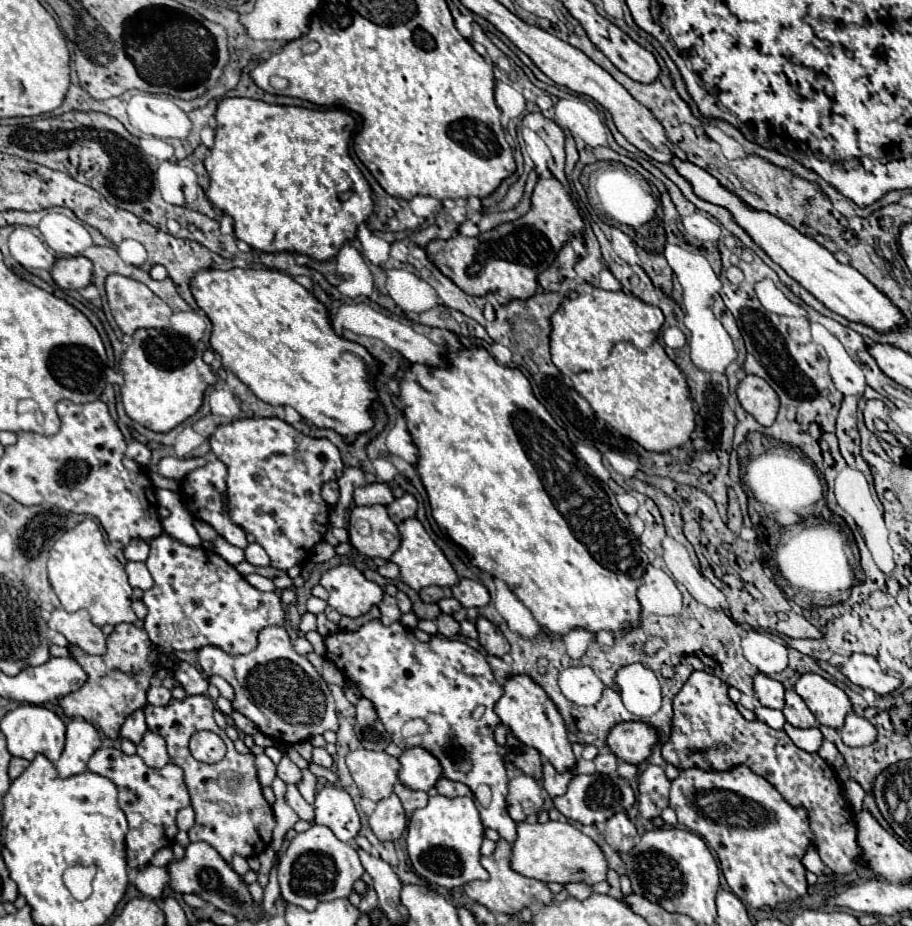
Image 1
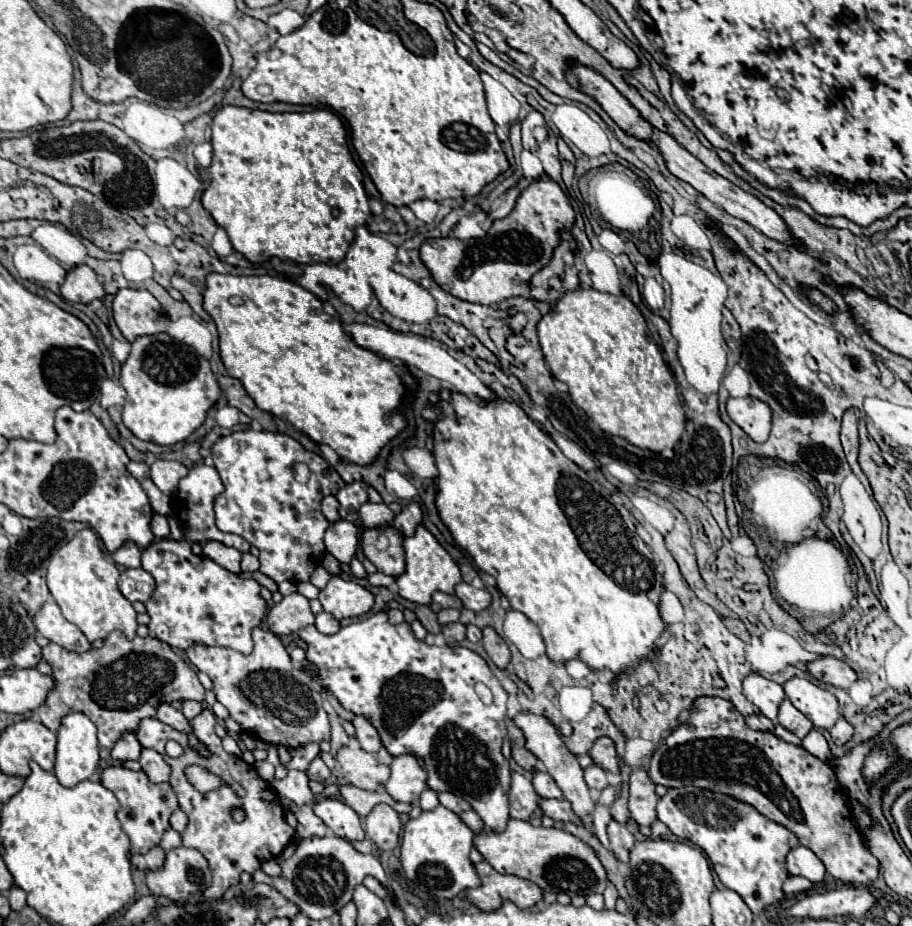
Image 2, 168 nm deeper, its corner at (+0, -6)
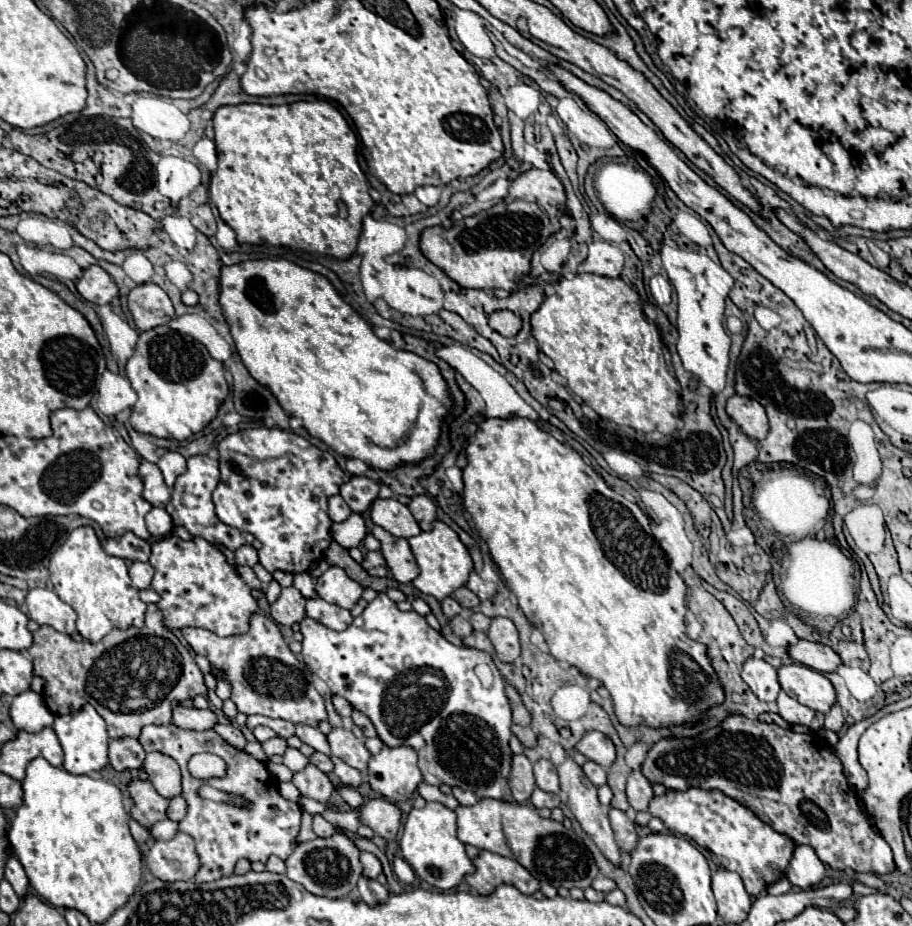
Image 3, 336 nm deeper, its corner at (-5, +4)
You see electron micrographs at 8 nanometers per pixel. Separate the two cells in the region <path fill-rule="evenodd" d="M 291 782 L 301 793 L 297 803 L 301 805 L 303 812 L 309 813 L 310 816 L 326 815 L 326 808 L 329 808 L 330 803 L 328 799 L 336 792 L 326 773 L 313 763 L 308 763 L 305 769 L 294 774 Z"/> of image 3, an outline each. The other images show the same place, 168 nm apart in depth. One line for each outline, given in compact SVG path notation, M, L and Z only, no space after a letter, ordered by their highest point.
M308 763L305 769L297 771L291 782L298 788L301 795L324 804L330 803L328 800L330 795L335 795L336 792L335 786L328 775L320 771L313 763Z
M300 795L297 803L301 805L303 812L309 813L310 816L318 814L326 815L326 808L329 808L328 804L320 803L320 801L315 801L314 799L310 799L310 797L304 797L304 795Z

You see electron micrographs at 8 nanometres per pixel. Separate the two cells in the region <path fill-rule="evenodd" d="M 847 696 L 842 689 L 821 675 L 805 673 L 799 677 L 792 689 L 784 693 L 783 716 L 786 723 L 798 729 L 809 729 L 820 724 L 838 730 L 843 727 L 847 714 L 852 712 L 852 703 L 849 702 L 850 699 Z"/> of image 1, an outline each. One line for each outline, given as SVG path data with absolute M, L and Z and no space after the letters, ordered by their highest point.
M816 673L801 675L792 689L805 701L805 705L820 725L841 729L845 717L852 712L848 695Z
M788 689L784 693L785 706L783 706L783 716L786 723L790 723L798 729L809 729L818 726L813 713L809 711L805 701L795 693L794 689Z

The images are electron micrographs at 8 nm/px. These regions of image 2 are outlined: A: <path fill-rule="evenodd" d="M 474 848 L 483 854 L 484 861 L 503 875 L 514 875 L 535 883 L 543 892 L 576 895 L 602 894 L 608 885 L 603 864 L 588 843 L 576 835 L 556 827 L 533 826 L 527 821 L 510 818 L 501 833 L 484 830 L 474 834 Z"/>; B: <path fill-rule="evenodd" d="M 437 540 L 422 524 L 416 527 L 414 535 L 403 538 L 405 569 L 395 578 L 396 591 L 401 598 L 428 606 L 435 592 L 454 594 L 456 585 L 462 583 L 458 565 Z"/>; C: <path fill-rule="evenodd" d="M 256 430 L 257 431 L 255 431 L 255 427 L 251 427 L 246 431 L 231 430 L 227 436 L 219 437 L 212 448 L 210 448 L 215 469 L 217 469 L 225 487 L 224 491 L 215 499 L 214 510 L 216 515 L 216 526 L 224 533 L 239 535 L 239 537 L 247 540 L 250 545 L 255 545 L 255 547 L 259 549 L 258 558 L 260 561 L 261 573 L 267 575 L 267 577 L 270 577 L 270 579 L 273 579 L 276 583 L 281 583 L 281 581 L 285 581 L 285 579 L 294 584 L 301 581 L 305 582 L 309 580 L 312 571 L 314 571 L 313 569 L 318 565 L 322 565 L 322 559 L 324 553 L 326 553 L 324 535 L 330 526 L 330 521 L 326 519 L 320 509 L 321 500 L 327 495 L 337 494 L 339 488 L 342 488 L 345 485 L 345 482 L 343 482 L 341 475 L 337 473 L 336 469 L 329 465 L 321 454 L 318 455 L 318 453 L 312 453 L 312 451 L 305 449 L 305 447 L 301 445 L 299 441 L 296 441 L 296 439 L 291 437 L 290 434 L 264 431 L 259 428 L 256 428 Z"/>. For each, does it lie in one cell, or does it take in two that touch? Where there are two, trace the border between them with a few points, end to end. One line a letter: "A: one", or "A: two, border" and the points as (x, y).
A: one
B: one
C: one

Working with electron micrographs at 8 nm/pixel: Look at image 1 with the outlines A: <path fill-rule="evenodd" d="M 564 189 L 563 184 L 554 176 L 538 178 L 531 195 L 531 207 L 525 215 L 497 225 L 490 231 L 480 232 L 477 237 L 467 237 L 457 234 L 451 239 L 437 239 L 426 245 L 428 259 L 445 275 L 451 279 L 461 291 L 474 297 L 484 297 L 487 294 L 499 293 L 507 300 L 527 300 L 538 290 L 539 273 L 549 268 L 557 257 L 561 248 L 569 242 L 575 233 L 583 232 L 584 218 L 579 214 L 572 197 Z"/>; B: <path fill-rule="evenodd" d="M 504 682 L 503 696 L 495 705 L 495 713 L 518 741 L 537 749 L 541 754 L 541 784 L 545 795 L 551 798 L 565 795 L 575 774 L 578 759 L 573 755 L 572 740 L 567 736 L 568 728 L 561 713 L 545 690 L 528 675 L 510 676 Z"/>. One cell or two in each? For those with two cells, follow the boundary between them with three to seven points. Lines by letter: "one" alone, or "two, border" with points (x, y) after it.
A: one
B: two, border (543, 761), (545, 759), (558, 772), (574, 771)

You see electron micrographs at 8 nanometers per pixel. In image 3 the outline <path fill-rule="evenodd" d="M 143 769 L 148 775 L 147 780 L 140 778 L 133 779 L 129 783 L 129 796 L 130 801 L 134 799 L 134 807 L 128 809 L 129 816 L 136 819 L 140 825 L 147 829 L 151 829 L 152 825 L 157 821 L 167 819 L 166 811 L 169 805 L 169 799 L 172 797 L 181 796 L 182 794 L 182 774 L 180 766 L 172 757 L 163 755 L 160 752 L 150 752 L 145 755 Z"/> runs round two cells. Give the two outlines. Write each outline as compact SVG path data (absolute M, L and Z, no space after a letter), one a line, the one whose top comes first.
M150 752L145 755L143 769L148 775L147 780L150 780L159 795L168 800L181 796L182 774L180 766L172 757L160 752Z
M133 779L129 783L130 801L134 799L134 807L128 809L129 816L136 819L140 825L151 829L157 821L167 819L166 811L169 800L159 795L150 780Z

